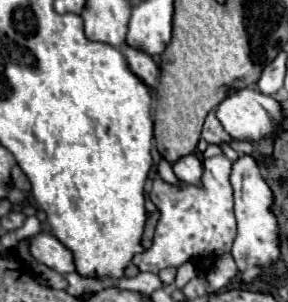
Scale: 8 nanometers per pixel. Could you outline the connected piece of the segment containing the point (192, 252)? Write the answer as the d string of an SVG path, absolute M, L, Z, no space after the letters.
M211 157L203 161L203 187L189 187L187 183L181 183L181 187L173 187L167 185L161 179L153 179L153 189L151 189L151 201L157 205L161 217L157 221L157 229L155 229L155 237L153 237L153 245L141 253L133 257L133 263L141 269L141 271L149 271L149 273L159 273L165 267L179 267L187 261L205 261L209 257L217 259L223 251L229 251L235 235L237 235L237 219L233 213L233 187L229 183L229 175L231 175L231 167L233 163L225 157Z

